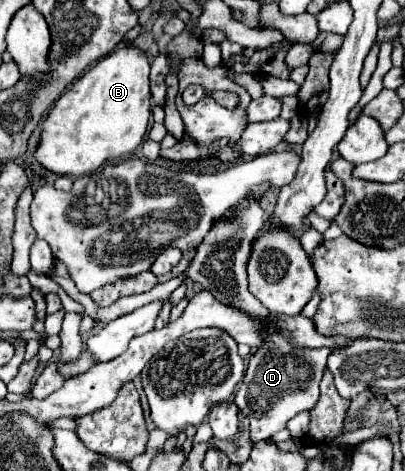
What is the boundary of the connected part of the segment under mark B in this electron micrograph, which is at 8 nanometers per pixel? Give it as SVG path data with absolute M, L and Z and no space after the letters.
M135 45L117 49L103 57L69 91L65 91L47 113L33 157L55 175L85 177L97 173L107 161L131 155L147 133L151 115L149 61Z

